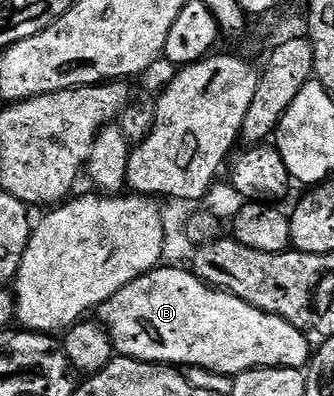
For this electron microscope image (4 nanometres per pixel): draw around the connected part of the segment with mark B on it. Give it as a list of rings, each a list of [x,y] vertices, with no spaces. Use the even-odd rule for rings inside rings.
[[[159,266],[150,272],[145,272],[140,278],[128,282],[128,286],[124,286],[124,290],[116,290],[116,294],[112,294],[112,298],[108,298],[108,302],[104,302],[96,309],[96,320],[110,335],[110,341],[113,342],[114,351],[117,355],[127,356],[133,360],[143,360],[149,364],[169,364],[171,366],[185,366],[186,368],[203,368],[209,372],[233,378],[253,368],[296,368],[302,370],[309,365],[312,359],[312,347],[310,348],[311,337],[303,332],[302,329],[292,326],[292,322],[288,322],[276,314],[265,312],[248,302],[244,302],[240,298],[236,298],[231,292],[221,292],[219,288],[211,288],[200,277],[195,276],[193,271],[187,270],[182,266]]]

